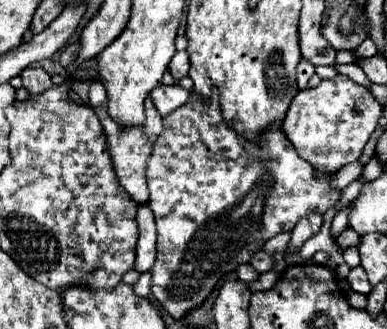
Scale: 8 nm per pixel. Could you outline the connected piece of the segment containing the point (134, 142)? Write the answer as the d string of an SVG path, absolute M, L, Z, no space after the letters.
M99 81L91 83L89 101L91 101L91 107L97 113L101 125L103 125L103 131L105 131L105 137L107 137L107 145L109 145L109 155L111 155L111 161L113 161L113 169L115 169L115 175L119 177L121 187L129 193L129 197L137 205L145 205L149 201L149 189L147 189L147 183L145 183L145 169L147 169L147 161L149 161L151 151L153 151L153 143L157 141L157 137L163 131L163 123L161 123L161 117L159 117L155 105L151 103L151 99L145 101L145 111L147 111L145 127L119 129L115 125L115 121L111 121L111 117L107 113L107 93L105 93L105 89L103 89L103 85Z

